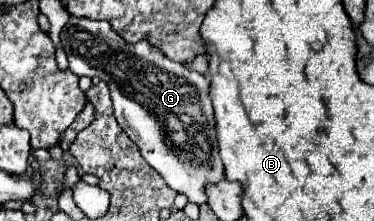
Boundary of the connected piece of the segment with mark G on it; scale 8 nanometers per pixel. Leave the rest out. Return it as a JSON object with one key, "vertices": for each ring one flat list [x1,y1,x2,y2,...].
{"vertices":[[70,17,60,33,60,41,72,73,98,77,108,85,114,115,124,133,138,145,146,163,160,173,170,189,186,195,190,203,204,205,206,185,224,179,208,79,170,61,146,41,126,43,106,21]]}

